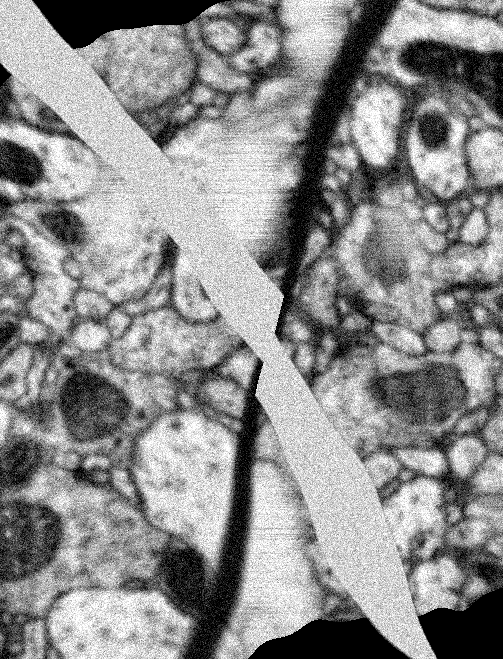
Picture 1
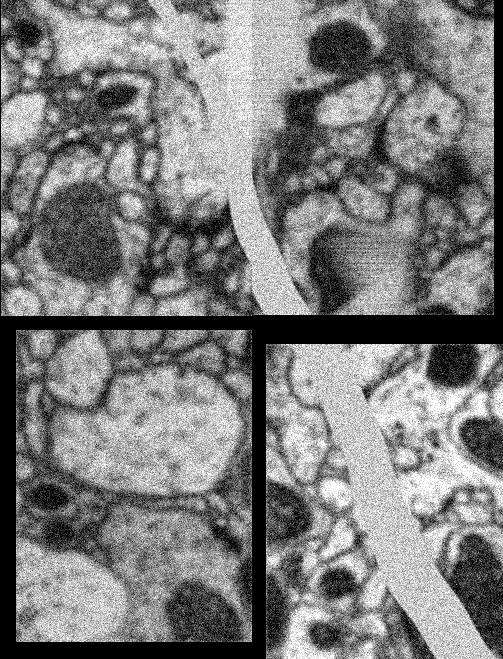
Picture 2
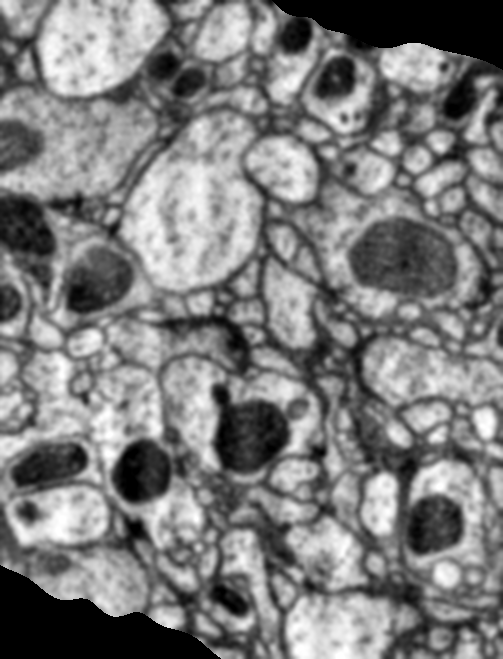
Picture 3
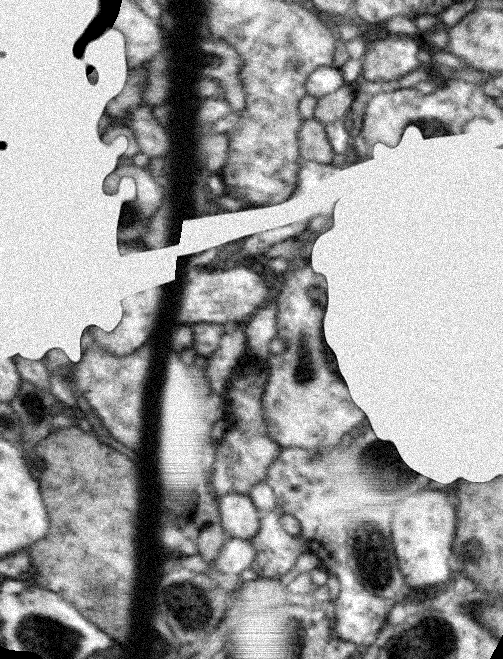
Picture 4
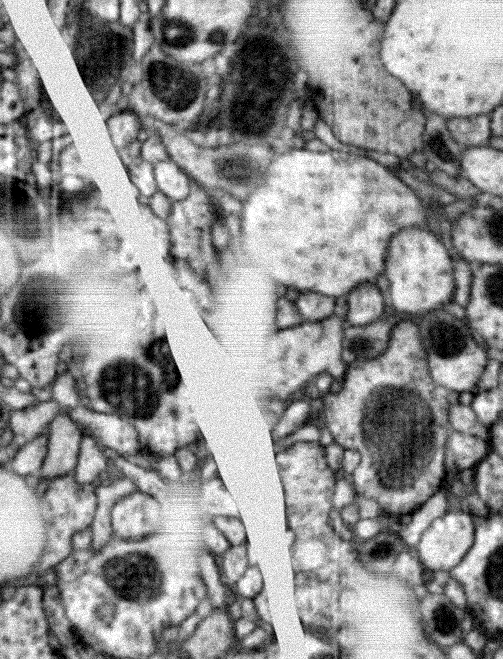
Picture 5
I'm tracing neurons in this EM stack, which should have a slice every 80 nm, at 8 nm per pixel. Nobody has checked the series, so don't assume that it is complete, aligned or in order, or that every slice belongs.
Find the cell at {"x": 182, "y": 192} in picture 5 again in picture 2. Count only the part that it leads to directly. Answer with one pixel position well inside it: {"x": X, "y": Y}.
{"x": 337, "y": 496}

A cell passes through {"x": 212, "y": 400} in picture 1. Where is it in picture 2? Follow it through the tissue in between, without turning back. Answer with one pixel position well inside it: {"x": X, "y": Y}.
{"x": 207, "y": 355}

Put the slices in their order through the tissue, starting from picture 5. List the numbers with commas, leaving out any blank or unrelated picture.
5, 4, 3, 2, 1

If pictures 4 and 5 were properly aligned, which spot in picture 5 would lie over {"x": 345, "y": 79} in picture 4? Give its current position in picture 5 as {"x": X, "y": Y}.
{"x": 237, "y": 596}

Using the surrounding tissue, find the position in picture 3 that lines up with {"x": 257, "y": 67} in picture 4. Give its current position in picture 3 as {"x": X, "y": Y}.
{"x": 496, "y": 367}

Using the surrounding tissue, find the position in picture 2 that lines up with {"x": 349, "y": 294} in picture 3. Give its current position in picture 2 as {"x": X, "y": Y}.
{"x": 142, "y": 262}

